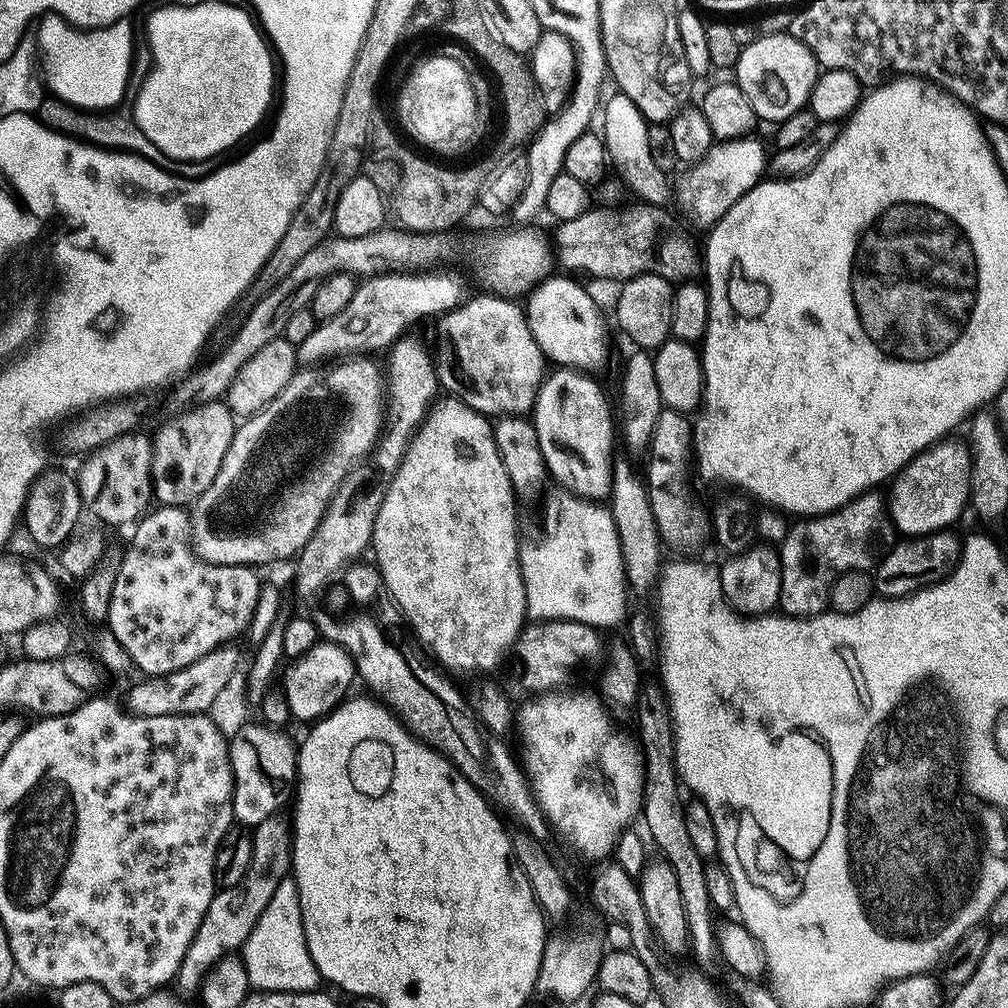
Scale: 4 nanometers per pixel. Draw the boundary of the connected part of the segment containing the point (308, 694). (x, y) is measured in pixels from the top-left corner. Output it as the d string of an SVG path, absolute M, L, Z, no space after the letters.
M317 642L305 652L285 663L284 672L284 700L288 708L300 720L315 722L328 715L337 703L336 691L339 688L348 688L352 684L353 658L340 645L329 642Z

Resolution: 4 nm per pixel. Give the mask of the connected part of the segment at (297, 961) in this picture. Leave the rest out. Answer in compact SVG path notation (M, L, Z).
M269 902L261 909L255 923L248 929L248 936L242 943L243 950L242 967L253 989L261 992L311 992L319 985L316 983L321 983L322 977L304 946L301 933L294 927L293 913L291 916L280 904Z

